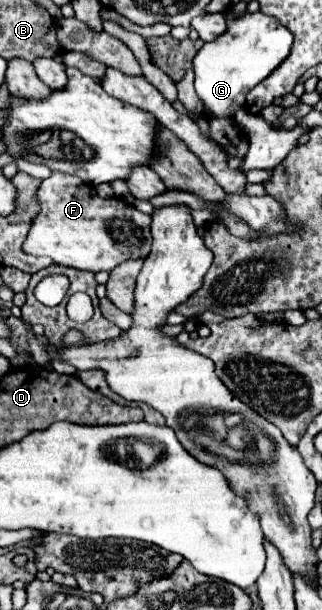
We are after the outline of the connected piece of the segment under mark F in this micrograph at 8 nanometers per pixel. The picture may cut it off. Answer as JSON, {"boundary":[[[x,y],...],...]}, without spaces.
{"boundary":[[[52,173],[36,191],[40,213],[32,219],[22,251],[34,257],[50,257],[54,263],[86,269],[112,271],[126,259],[146,257],[152,247],[150,215],[140,213],[120,197],[102,199],[92,185],[64,173]]]}

